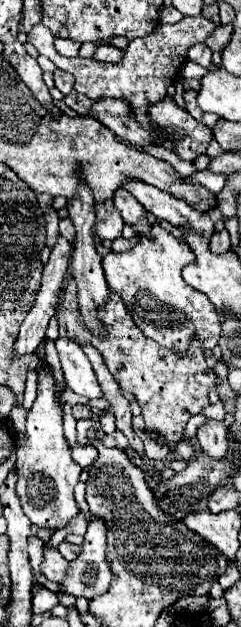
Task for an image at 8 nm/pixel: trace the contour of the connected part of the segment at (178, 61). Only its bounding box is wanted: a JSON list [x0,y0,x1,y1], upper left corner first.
[28,17,214,129]

